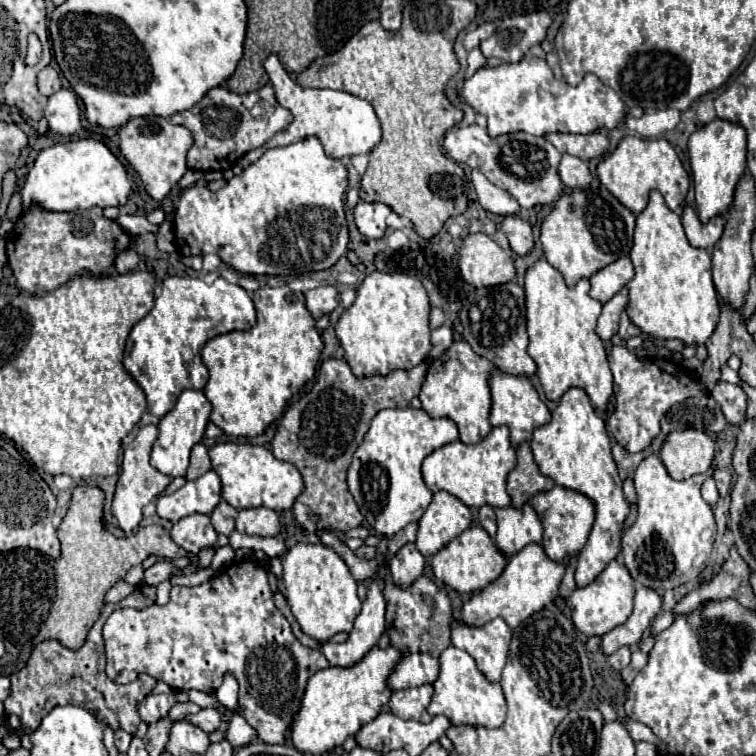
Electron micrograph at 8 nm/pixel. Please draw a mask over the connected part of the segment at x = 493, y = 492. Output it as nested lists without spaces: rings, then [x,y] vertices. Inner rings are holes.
[[[495,426],[477,444],[463,444],[461,440],[455,440],[433,450],[423,460],[423,480],[431,492],[447,490],[467,506],[481,508],[483,504],[489,504],[493,508],[503,508],[511,504],[511,498],[505,490],[505,478],[513,468],[515,450],[509,444],[509,430],[507,426]]]

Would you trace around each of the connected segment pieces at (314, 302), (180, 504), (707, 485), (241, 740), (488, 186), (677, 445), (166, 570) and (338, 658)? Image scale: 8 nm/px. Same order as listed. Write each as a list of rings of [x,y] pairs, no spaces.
[[[325,284],[325,286],[319,286],[319,288],[305,292],[305,300],[307,300],[307,310],[311,312],[311,316],[315,320],[325,314],[331,314],[339,306],[337,288],[331,284]]]
[[[209,470],[173,494],[157,498],[157,516],[177,522],[189,514],[211,514],[221,500],[221,480]]]
[[[707,478],[701,486],[701,496],[709,502],[709,504],[715,504],[717,498],[719,498],[719,492],[717,492],[717,486],[715,486],[715,480],[713,478]]]
[[[235,714],[233,718],[231,718],[231,724],[229,724],[229,730],[227,730],[227,736],[225,736],[235,748],[239,748],[239,746],[247,746],[253,738],[257,738],[257,734],[255,734],[255,730],[239,716],[239,714]]]
[[[473,170],[471,180],[473,180],[475,192],[477,192],[477,200],[487,212],[507,216],[507,214],[515,214],[519,210],[517,200],[511,194],[507,194],[503,188],[497,188],[495,184],[491,184],[479,170]]]
[[[693,428],[671,432],[665,438],[659,456],[671,478],[685,480],[711,468],[715,458],[715,442],[705,432]]]
[[[157,562],[157,564],[153,564],[151,568],[145,570],[143,582],[149,584],[149,586],[157,586],[157,584],[161,584],[163,580],[167,580],[173,570],[175,570],[175,568],[173,568],[169,562]]]
[[[371,580],[371,588],[367,600],[363,602],[361,614],[355,618],[355,626],[349,632],[347,642],[333,644],[325,642],[321,652],[329,660],[331,666],[355,666],[363,660],[363,656],[377,644],[379,636],[385,630],[385,596],[383,596],[383,580]]]

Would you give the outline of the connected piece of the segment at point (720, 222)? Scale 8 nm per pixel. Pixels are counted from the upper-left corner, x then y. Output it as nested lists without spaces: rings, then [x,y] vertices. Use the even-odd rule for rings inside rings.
[[[691,206],[683,208],[683,228],[689,238],[689,242],[697,248],[713,248],[715,242],[721,238],[725,228],[725,218],[715,216],[707,224],[703,224],[697,216],[697,212]]]

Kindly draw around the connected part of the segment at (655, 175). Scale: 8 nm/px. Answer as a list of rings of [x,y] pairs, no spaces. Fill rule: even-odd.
[[[627,134],[613,154],[609,154],[605,160],[597,166],[597,176],[601,184],[629,210],[639,214],[649,200],[649,190],[659,190],[671,210],[677,210],[683,206],[683,200],[689,190],[689,176],[685,168],[681,166],[681,160],[675,152],[675,148],[665,140],[647,140],[639,136]]]

